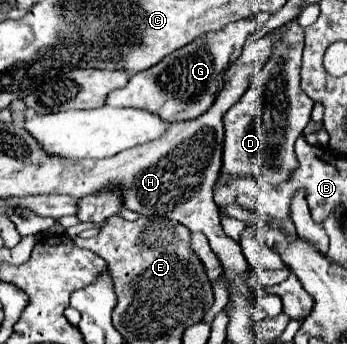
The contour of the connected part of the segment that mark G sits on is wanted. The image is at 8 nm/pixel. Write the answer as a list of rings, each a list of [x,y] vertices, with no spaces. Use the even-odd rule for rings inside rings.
[[[250,17],[244,21],[236,21],[232,25],[226,25],[216,33],[206,33],[204,37],[198,37],[196,41],[176,49],[176,53],[170,53],[168,57],[164,57],[152,69],[144,69],[144,73],[132,75],[126,87],[116,89],[106,97],[106,105],[148,109],[160,115],[168,123],[194,119],[212,105],[212,101],[216,99],[218,91],[224,85],[222,81],[224,71],[230,67],[234,59],[240,57],[246,39],[254,31],[256,31],[256,21]]]

